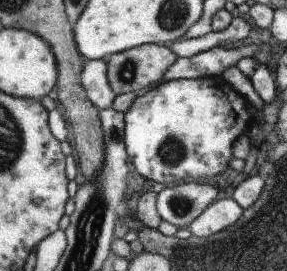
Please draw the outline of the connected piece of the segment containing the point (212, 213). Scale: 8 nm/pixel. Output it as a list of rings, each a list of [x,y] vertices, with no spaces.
[[[233,198],[211,202],[187,229],[195,237],[211,237],[239,221],[244,209]]]

